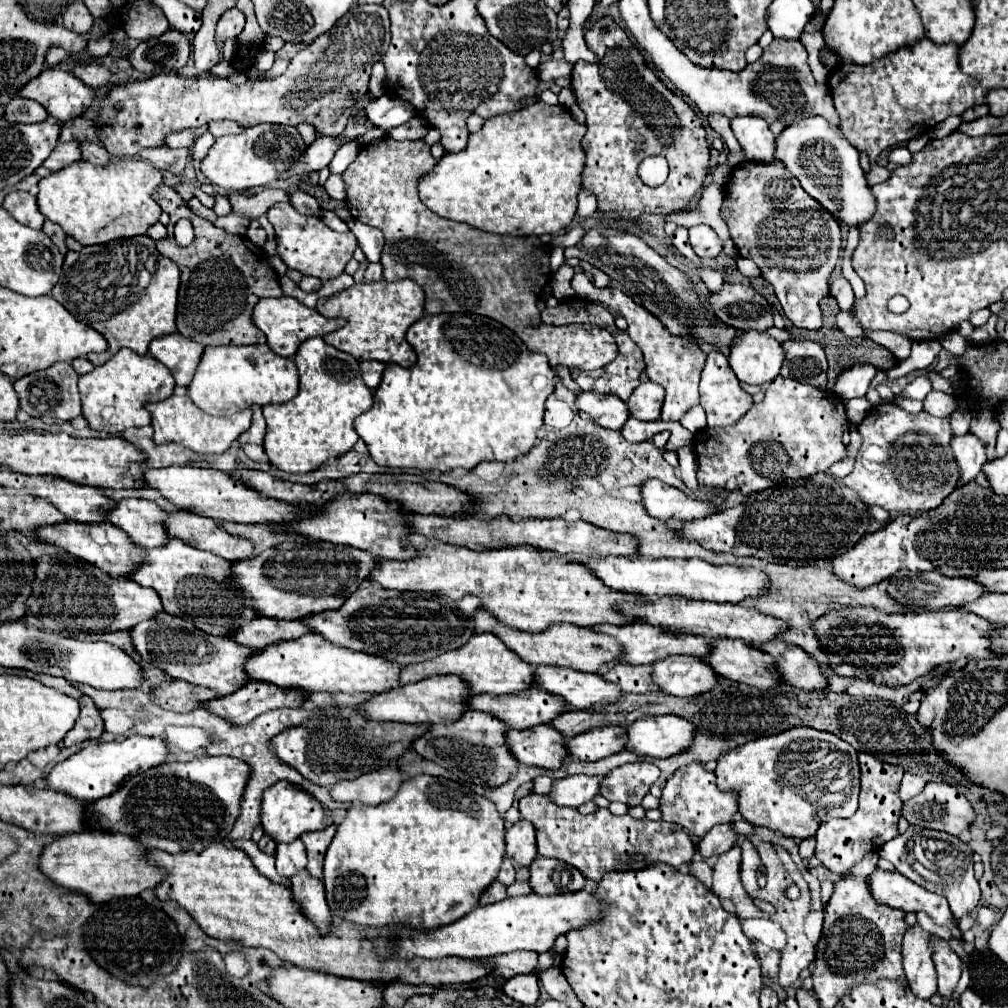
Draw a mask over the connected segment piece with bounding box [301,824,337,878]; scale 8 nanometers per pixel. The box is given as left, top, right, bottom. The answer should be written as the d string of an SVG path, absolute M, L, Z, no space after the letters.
M329 824L325 830L319 830L319 832L307 832L301 836L305 848L307 848L307 858L309 858L309 864L307 864L307 870L311 876L315 878L323 878L323 860L325 860L325 852L335 836L335 824Z

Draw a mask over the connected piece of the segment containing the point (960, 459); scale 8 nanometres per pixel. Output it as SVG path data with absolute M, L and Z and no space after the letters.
M963 434L963 436L955 436L951 440L951 450L953 450L955 462L961 472L957 486L975 480L975 476L981 472L983 464L987 462L983 442L977 440L973 434Z

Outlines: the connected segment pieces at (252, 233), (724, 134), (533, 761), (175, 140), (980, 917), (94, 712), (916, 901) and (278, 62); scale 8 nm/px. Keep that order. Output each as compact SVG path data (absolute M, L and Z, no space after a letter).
M251 220L249 228L247 228L247 238L249 238L253 244L257 244L257 246L263 246L263 244L265 244L267 234L265 234L265 230L261 228L261 224L259 224L257 220Z
M713 114L713 116L709 116L709 124L711 124L711 128L713 128L715 132L721 134L721 138L723 138L723 142L727 144L727 148L729 148L731 154L739 154L739 152L741 152L741 146L739 146L739 142L737 142L737 138L733 136L733 130L731 130L729 120L727 120L725 116Z
M539 724L529 730L509 730L507 748L519 764L557 770L565 758L565 738L549 724Z
M183 130L183 132L173 132L167 136L165 144L171 148L191 148L195 142L195 136L191 130Z
M979 906L977 908L977 914L975 914L975 922L983 930L989 930L989 928L995 926L997 916L999 916L999 910L997 908L993 908L993 906Z
M53 678L53 688L73 696L81 704L81 714L79 714L73 730L65 736L63 746L75 746L75 744L79 744L83 740L89 740L89 738L97 740L103 734L103 720L101 720L101 714L99 714L97 706L93 704L93 700L89 696L85 696L83 692L79 692L75 686L71 686L63 678Z
M877 868L869 876L871 894L875 900L903 912L925 912L937 926L947 926L949 904L945 896L933 894L899 872L885 872Z
M276 58L272 68L262 74L264 74L264 76L266 76L267 78L280 76L287 69L289 62L290 59Z

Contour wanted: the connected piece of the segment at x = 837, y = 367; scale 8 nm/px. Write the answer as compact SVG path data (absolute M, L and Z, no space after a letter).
M825 296L821 300L821 312L823 312L823 328L819 330L803 330L803 328L789 328L793 332L793 338L795 340L813 340L817 344L823 346L825 354L827 354L827 362L829 362L829 370L827 370L827 388L833 390L835 386L835 380L837 376L841 376L841 372L845 372L845 368L851 368L855 364L873 364L875 368L881 368L881 370L887 370L887 368L893 368L897 364L895 356L881 344L875 344L873 340L867 340L867 338L847 338L841 330L837 330L837 324L835 324L835 314L839 312L839 306L835 302L833 296Z

